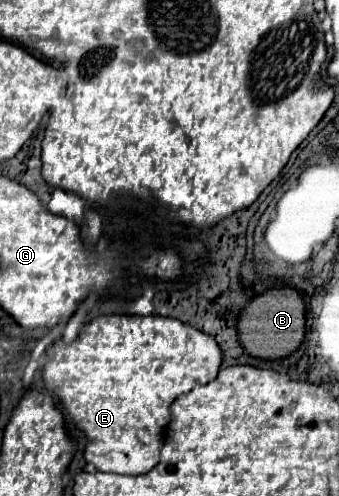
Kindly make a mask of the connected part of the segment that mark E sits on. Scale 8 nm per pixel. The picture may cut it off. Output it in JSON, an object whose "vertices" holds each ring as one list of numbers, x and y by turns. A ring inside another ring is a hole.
{"vertices":[[106,315,106,317,96,317,94,321,90,321,88,325,84,325,80,337,70,343,70,345,62,345,60,341,52,347,54,351,54,357,44,365,44,383,48,387,48,391,54,391,60,401,64,403,66,407,66,413,72,417,74,425,82,431,82,433,88,433,88,445,86,445,86,451,84,451,84,459,86,459,86,465,82,471,88,471,94,473,96,471,102,471,105,473,120,473,120,475,142,475,142,473,148,473,154,465,158,465,160,461,160,455,162,455,162,447,164,447,164,437,166,437,166,429,168,429,168,423,170,423,170,407,172,403,176,401,176,397,180,397,182,393,188,393,190,389,194,389,196,385,206,385,210,381,214,381,214,377,218,375,220,371,220,365,222,365,222,351,218,347,218,343,214,341,214,337,210,335,204,335,200,333,198,329,190,327,190,325,184,325,180,323,178,319,170,319,170,317,140,317,140,315]]}

